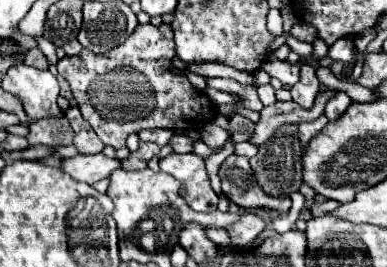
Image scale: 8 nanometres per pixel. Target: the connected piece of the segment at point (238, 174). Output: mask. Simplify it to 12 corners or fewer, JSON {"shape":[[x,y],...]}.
{"shape":[[249,160],[221,164],[223,194],[241,208],[289,212],[289,196],[257,186]]}

